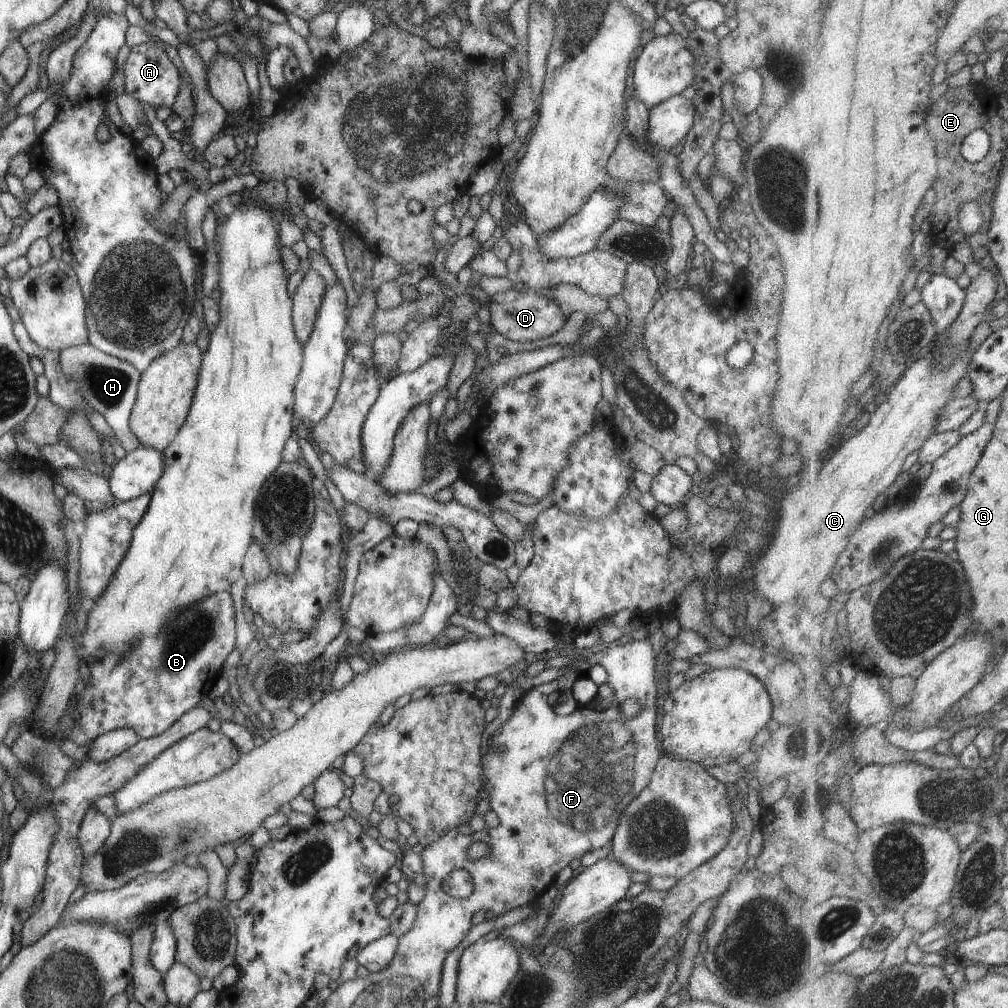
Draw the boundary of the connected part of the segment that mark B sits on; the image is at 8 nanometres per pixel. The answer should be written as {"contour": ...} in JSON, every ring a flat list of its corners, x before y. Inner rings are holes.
{"contour":[[222,591,209,594,207,598,181,608,175,618,169,618,167,624,159,628,155,636,141,638,131,650,123,654,115,654,113,650,109,650,103,656,93,656,93,660,86,664,90,675,88,683,77,696,77,702,74,701,68,710,74,726,58,733,56,740,85,746,91,744,95,738,119,728,131,728,139,739,161,734,210,692,214,682,221,676,223,662,234,648,235,630,231,596]]}

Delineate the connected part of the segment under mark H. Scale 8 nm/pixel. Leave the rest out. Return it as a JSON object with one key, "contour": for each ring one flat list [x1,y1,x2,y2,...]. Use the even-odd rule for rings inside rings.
{"contour":[[87,343,59,351,58,362,63,378,74,387,76,393,93,411,98,412,105,419,123,450,131,452,135,446,139,446,137,438,130,432,128,417,135,401,140,373,129,362,104,354]]}

